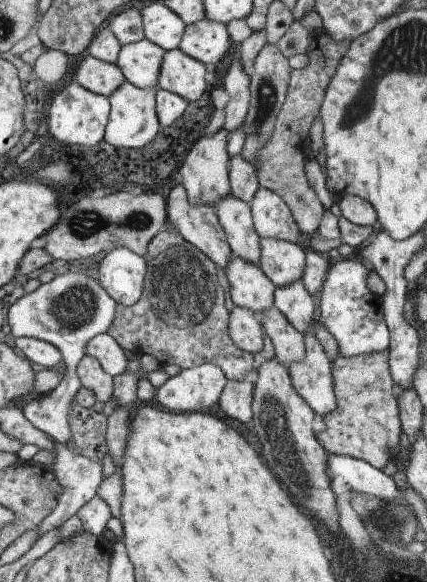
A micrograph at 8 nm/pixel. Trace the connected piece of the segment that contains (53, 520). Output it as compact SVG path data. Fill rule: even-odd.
M51 438L52 441L54 441L54 455L55 456L55 463L50 466L49 470L52 472L53 476L55 477L55 480L57 481L58 485L60 485L61 493L60 497L58 497L58 501L54 509L46 517L40 522L40 524L37 526L36 529L39 529L37 534L38 538L42 537L43 534L45 534L47 531L50 531L59 525L64 524L74 513L82 507L82 505L85 505L90 499L92 499L93 496L96 494L96 489L98 488L98 483L102 480L102 463L101 461L90 461L90 459L86 459L86 457L82 457L81 455L77 453L73 453L70 450L68 450L62 443L56 441L56 439Z

